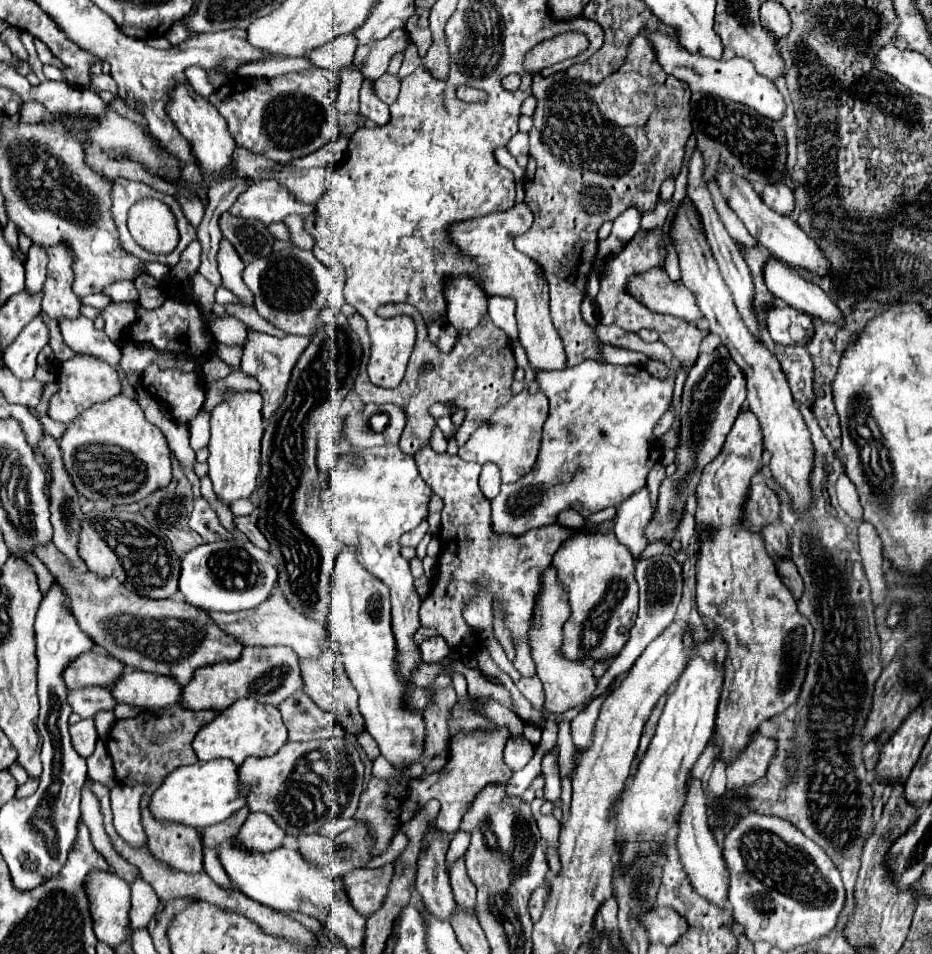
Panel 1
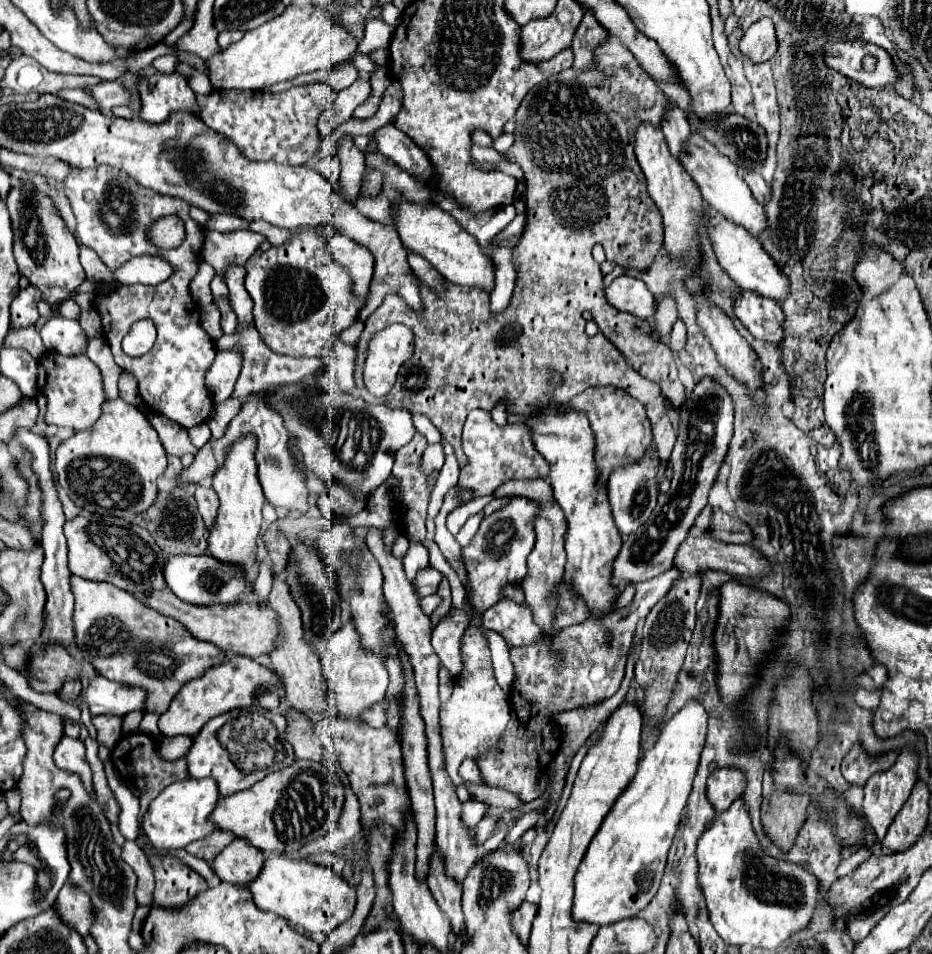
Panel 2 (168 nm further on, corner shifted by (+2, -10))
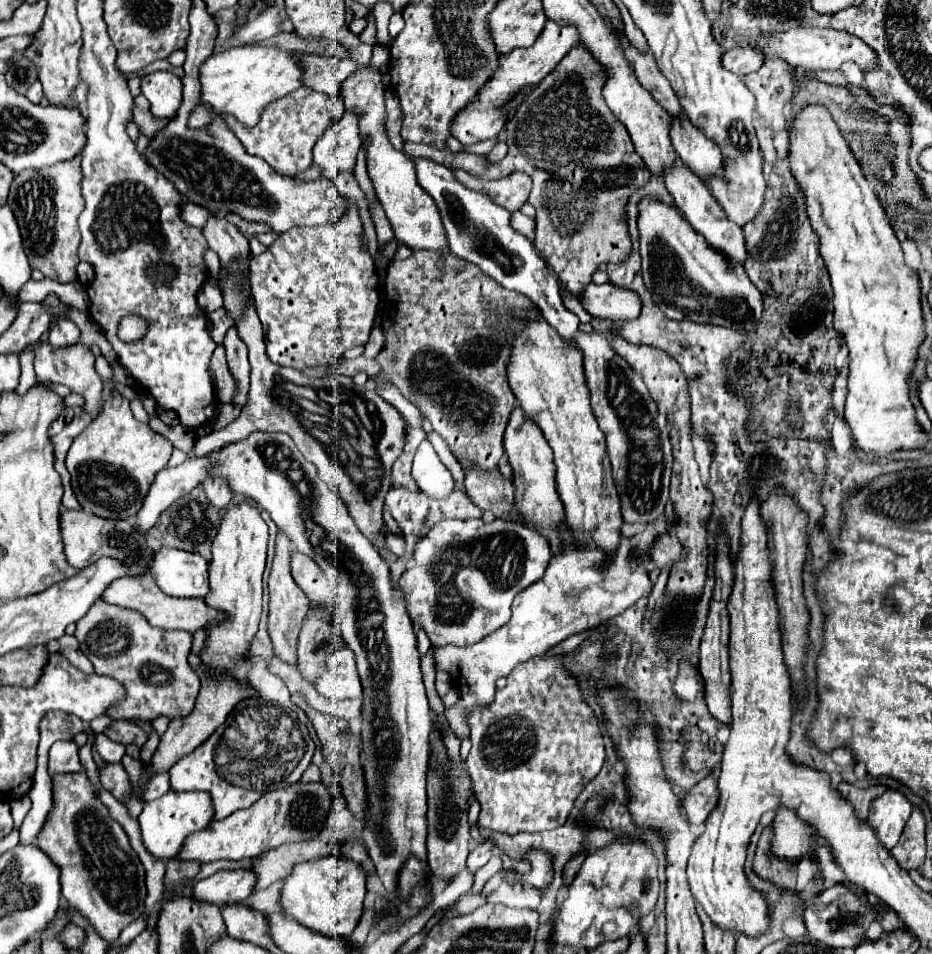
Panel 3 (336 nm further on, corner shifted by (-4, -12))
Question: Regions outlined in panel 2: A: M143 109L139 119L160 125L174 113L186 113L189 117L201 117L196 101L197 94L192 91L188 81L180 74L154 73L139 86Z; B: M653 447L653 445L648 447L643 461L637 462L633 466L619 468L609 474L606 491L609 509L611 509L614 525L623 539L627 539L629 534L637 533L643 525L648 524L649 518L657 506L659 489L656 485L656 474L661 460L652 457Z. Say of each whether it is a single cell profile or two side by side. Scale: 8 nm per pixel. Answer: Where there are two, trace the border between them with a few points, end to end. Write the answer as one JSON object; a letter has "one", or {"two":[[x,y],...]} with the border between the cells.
{"A":"one","B":"one"}

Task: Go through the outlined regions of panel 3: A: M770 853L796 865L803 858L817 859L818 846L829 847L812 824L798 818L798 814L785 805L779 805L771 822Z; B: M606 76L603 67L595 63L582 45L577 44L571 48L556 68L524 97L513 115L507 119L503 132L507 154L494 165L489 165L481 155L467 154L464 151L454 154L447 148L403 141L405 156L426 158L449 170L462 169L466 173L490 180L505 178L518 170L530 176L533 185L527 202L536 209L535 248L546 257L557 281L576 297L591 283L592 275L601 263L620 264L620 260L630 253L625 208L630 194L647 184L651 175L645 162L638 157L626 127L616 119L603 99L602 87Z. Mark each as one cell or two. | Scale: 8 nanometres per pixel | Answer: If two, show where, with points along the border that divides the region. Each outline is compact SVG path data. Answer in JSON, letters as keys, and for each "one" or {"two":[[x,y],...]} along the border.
{"A":"one","B":"one"}

